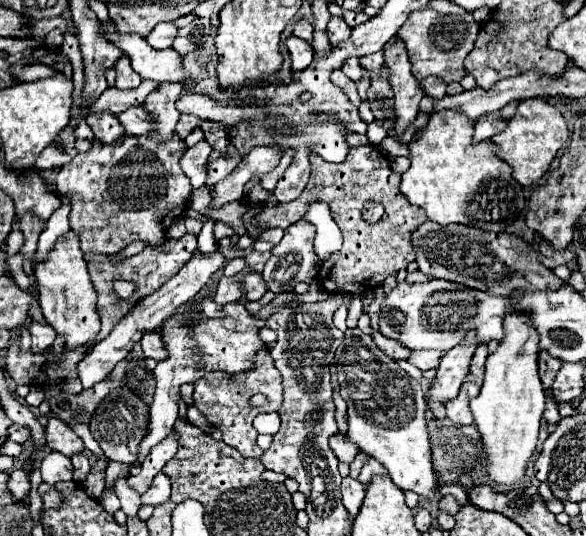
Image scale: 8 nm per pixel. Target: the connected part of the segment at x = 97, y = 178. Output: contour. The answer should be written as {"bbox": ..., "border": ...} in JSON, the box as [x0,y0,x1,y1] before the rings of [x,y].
{"bbox":[55,82,191,254],"border":[[[163,82],[163,84],[159,84],[159,86],[147,96],[147,100],[145,100],[147,112],[151,112],[151,114],[157,118],[157,122],[155,122],[155,132],[153,132],[151,136],[147,136],[147,138],[145,138],[145,136],[141,136],[141,138],[139,138],[139,136],[127,136],[127,138],[123,138],[123,140],[117,140],[115,144],[95,142],[91,150],[87,150],[87,152],[83,152],[83,154],[77,154],[71,164],[65,164],[65,166],[59,170],[57,180],[55,180],[55,186],[57,186],[57,192],[59,192],[61,196],[67,196],[69,202],[71,202],[69,224],[71,224],[71,230],[79,236],[79,242],[81,242],[81,250],[83,250],[83,252],[115,254],[115,252],[123,250],[127,244],[131,244],[131,242],[135,242],[135,240],[143,240],[143,242],[147,242],[147,244],[151,244],[151,246],[161,246],[161,244],[167,240],[165,234],[167,234],[167,228],[171,226],[171,222],[173,222],[177,216],[181,216],[183,210],[187,208],[187,198],[189,198],[189,194],[191,194],[191,184],[189,184],[189,178],[183,174],[183,170],[181,170],[181,166],[179,166],[179,158],[181,158],[181,154],[187,150],[187,146],[179,140],[179,136],[177,136],[177,132],[175,132],[175,124],[177,124],[177,120],[179,120],[179,116],[181,116],[181,114],[177,112],[177,108],[175,108],[175,100],[181,96],[181,90],[183,90],[183,84],[179,84],[179,82]]]}

